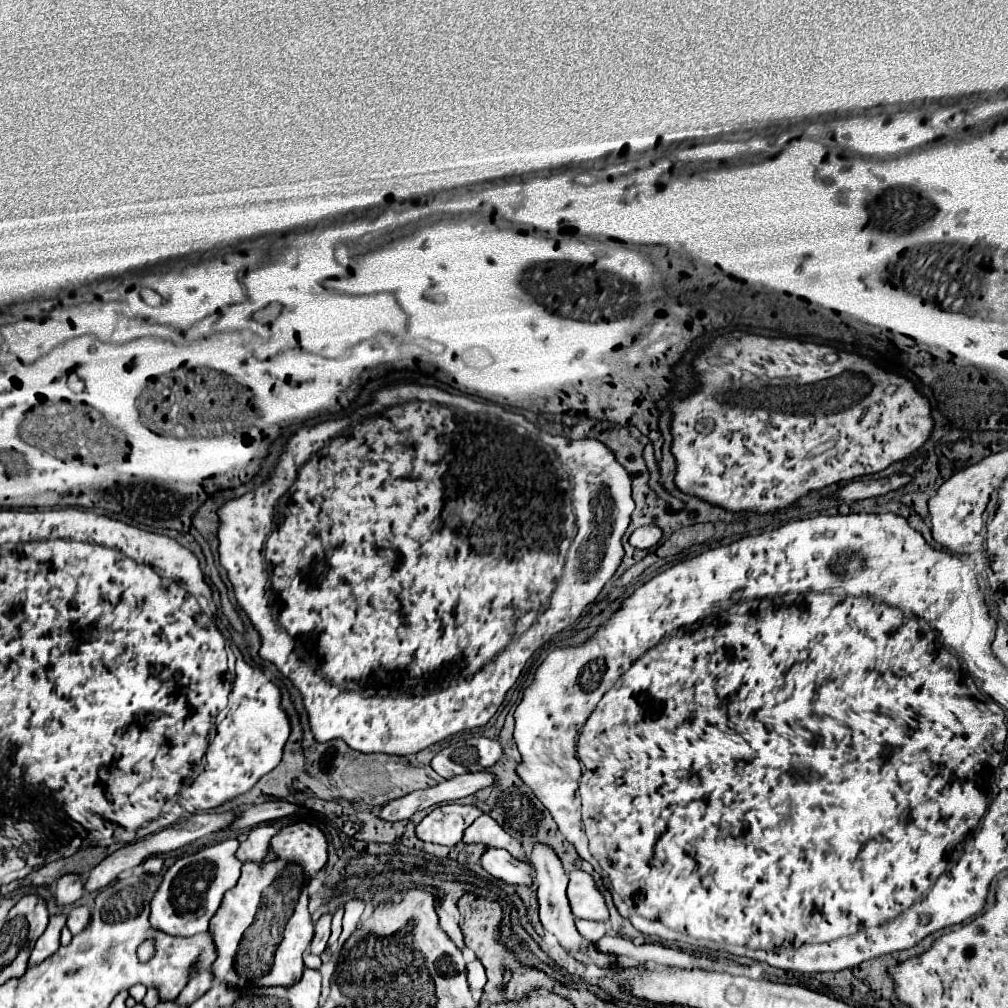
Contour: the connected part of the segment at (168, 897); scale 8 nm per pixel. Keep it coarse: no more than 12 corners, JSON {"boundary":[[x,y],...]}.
{"boundary":[[237,839],[185,855],[151,901],[169,935],[209,927],[241,873]]}

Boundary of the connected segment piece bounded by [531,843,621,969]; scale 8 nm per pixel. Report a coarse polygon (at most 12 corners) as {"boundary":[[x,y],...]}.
{"boundary":[[545,843],[531,851],[541,923],[559,945],[601,969],[603,953],[581,937],[565,895],[567,873]]}

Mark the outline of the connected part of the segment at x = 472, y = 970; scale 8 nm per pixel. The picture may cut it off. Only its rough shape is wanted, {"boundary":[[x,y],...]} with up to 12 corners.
{"boundary":[[477,959],[467,961],[469,989],[481,997],[487,977]]}

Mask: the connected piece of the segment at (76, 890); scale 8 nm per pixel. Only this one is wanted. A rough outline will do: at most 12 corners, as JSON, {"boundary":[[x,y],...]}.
{"boundary":[[77,873],[57,881],[59,905],[75,903],[83,895],[83,879]]}

